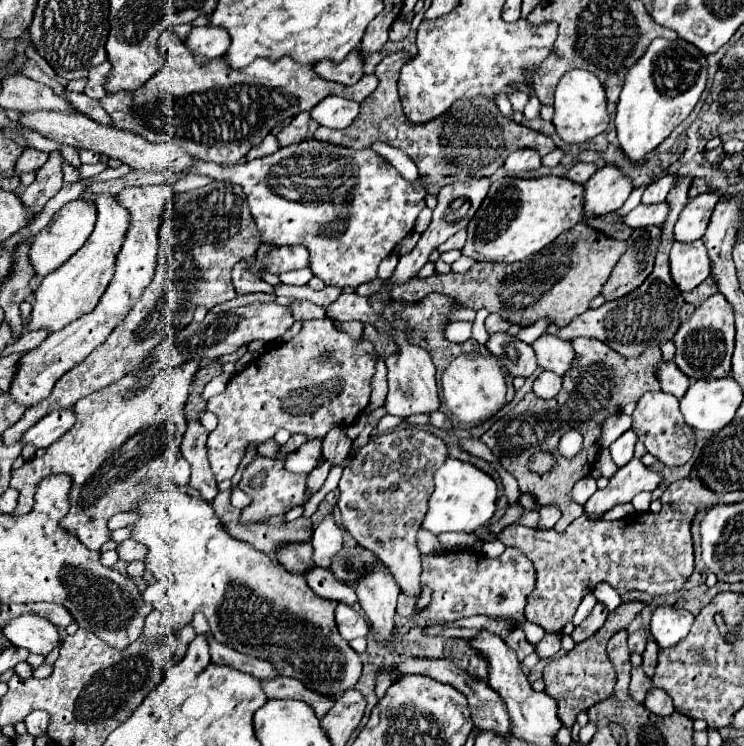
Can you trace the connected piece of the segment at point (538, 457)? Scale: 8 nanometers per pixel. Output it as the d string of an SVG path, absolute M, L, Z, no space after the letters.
M539 451L535 453L535 456L529 463L531 471L538 473L539 475L544 474L551 470L555 464L555 458L548 452Z

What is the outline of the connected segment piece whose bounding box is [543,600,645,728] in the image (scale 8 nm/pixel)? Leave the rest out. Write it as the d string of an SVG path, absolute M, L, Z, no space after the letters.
M629 600L629 602L623 602L615 612L609 614L607 622L603 624L603 628L587 638L585 642L579 642L571 652L563 654L563 656L557 656L555 660L549 660L547 666L543 668L543 680L547 684L545 692L557 700L559 704L559 718L563 722L563 726L571 728L575 724L575 718L579 712L587 712L591 706L595 706L597 702L603 702L605 698L609 698L613 694L613 688L615 688L615 680L617 680L617 674L607 658L607 652L605 652L605 646L609 642L609 638L627 628L629 622L645 608L645 602L639 602L639 600Z

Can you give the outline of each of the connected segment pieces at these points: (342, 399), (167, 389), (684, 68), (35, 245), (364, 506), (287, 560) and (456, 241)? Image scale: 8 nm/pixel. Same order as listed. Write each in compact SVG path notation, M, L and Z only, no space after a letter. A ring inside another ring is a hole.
M327 316L321 320L307 320L295 338L257 356L251 364L247 364L243 372L231 378L225 392L207 402L207 410L215 412L215 416L219 418L217 428L209 434L207 440L207 456L215 480L229 480L237 472L245 448L249 444L259 446L261 442L273 438L279 428L285 428L291 434L303 432L307 434L307 438L325 438L331 428L353 424L363 412L363 408L369 404L369 382L375 372L377 360L379 354L375 352L373 342L365 340L363 336L355 340L353 336L335 330L333 320ZM325 354L331 354L331 358L325 360Z
M197 356L197 358L191 358L183 364L179 364L177 368L161 370L143 388L137 388L137 390L135 390L137 372L131 372L131 374L125 374L123 378L119 378L117 382L97 390L95 394L89 394L87 398L77 400L77 404L73 406L75 424L57 442L53 442L47 448L45 456L31 458L19 470L13 470L11 486L15 490L19 490L19 504L13 514L27 514L31 510L35 486L41 478L55 474L55 472L65 472L71 476L73 486L71 486L71 510L63 518L63 528L77 534L77 538L87 548L99 550L109 540L109 528L107 528L109 518L113 514L131 510L131 506L141 496L137 482L141 478L149 478L149 480L157 482L159 478L167 476L171 472L171 468L175 466L175 458L179 454L179 444L181 444L185 424L187 424L183 408L185 408L185 402L189 396L193 376L199 370L199 364L201 364L201 358Z
M655 38L647 52L627 72L617 114L617 138L619 146L631 160L645 158L655 146L659 146L695 108L707 82L707 56L701 54L695 44L683 38L665 40Z
M87 192L81 198L67 202L59 212L53 214L51 222L33 238L29 258L31 258L31 264L37 272L37 276L47 276L49 272L57 270L65 260L69 260L87 242L87 238L93 232L95 218L97 218L97 208L95 208L95 202L91 196L93 194Z
M393 428L387 434L371 438L351 460L351 464L343 470L339 480L339 510L343 518L343 528L361 544L363 548L371 550L395 576L395 582L405 594L417 594L421 590L419 576L421 576L421 552L417 548L417 532L423 524L423 518L429 510L429 498L435 488L433 476L439 466L449 456L447 444L437 438L433 432L423 428Z
M291 544L279 550L279 564L283 564L291 574L307 574L315 568L313 562L313 546L305 544Z
M459 230L457 234L453 234L447 242L443 242L443 246L439 246L439 252L447 252L447 250L461 250L465 246L467 240L467 230Z

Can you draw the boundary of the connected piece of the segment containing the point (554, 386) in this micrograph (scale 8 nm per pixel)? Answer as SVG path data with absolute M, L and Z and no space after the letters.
M543 370L533 382L533 394L539 398L555 398L561 390L561 378L555 372Z

